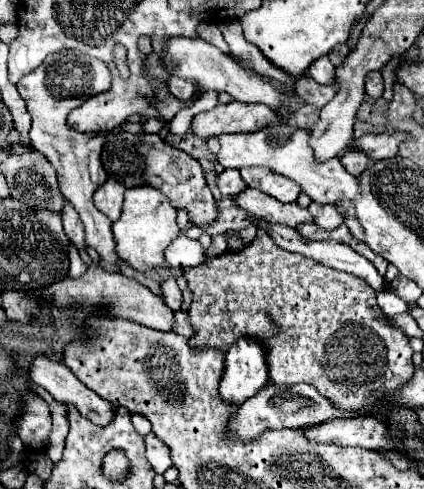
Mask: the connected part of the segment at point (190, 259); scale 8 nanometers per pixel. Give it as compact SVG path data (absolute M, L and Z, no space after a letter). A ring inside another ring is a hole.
M185 234L173 240L165 250L165 262L171 266L199 266L205 258L205 250L197 240L189 240Z

